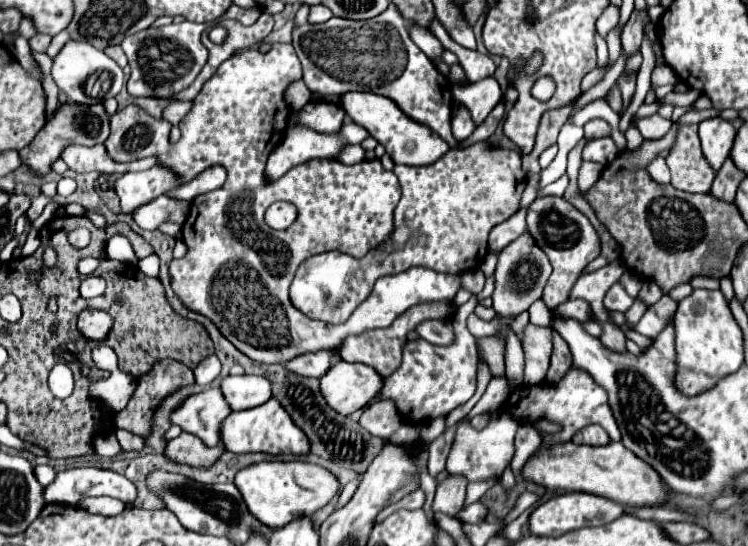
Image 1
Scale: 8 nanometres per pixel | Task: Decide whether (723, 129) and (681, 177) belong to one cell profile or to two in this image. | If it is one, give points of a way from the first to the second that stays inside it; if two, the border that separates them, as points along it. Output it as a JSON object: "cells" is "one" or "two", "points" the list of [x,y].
{"cells":"two","points":[[698,124],[701,146],[705,158],[708,159],[709,166],[712,166],[713,170],[717,170]]}

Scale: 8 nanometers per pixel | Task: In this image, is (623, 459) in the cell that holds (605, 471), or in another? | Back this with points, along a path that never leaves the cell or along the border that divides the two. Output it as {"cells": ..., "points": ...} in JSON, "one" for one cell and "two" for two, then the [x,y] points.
{"cells":"one","points":[[607,474],[620,469]]}

